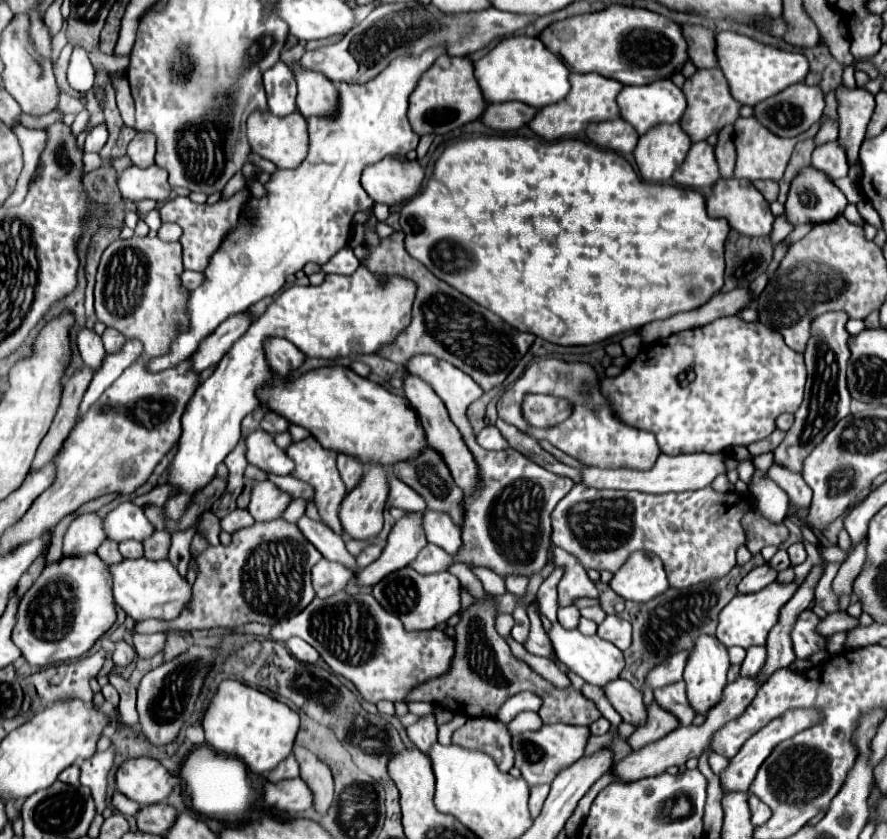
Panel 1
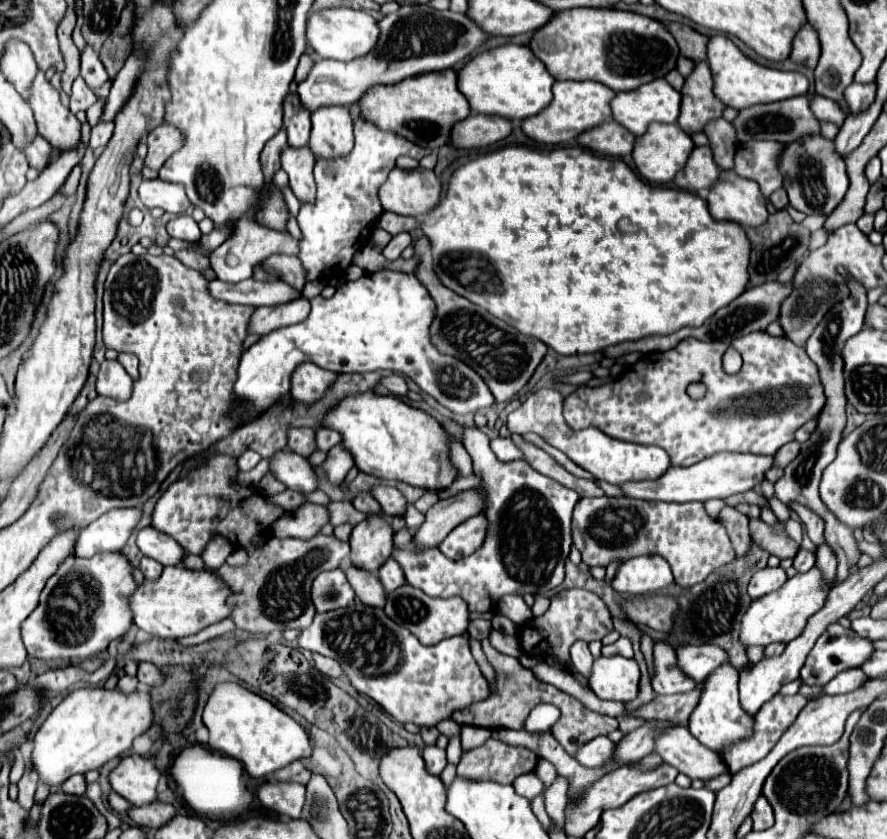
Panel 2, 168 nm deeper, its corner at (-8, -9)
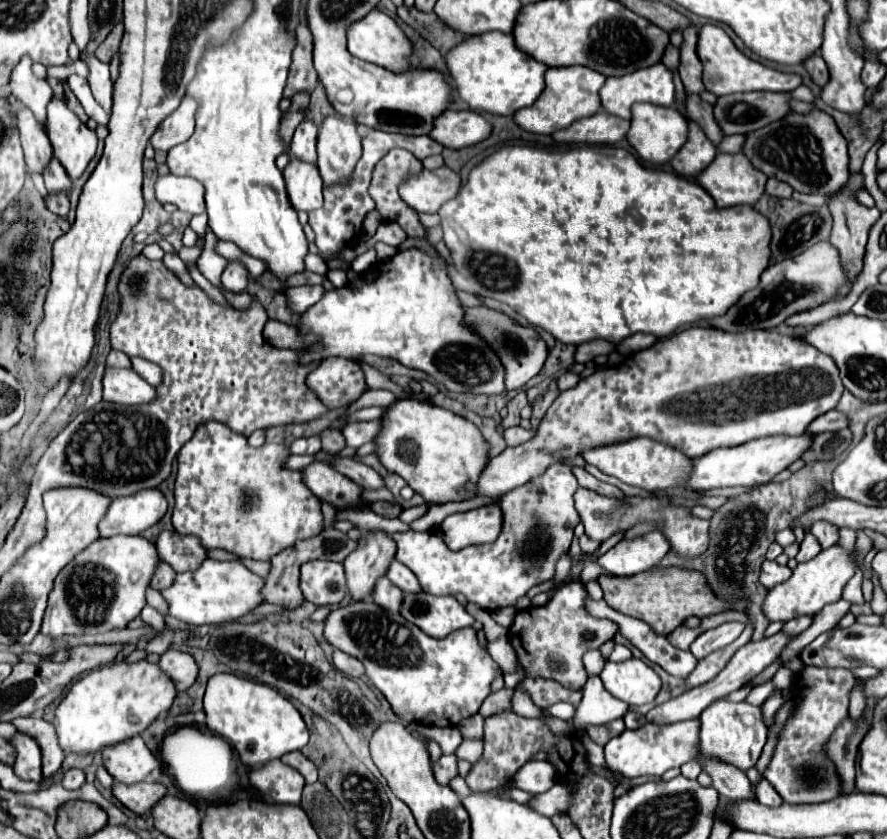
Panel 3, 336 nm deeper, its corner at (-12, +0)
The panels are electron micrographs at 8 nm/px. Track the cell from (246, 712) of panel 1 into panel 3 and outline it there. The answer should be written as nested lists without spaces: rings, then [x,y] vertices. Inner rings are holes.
[[[217,673],[209,679],[205,691],[207,727],[235,747],[243,765],[259,767],[285,753],[303,749],[309,741],[309,731],[301,713],[279,691],[269,685],[255,683],[233,673]]]

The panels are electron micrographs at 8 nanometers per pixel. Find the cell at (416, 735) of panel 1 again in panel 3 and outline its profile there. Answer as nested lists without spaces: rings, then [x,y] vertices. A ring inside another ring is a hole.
[[[443,755],[437,763],[433,763],[433,771],[435,771],[437,783],[449,785],[449,781],[459,775],[459,771],[457,771],[457,757],[455,755]]]

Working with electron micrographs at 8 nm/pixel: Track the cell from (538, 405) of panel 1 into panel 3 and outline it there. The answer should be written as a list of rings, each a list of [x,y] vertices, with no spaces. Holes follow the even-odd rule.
[[[687,327],[625,357],[621,365],[597,371],[581,379],[575,387],[561,391],[541,419],[533,439],[517,447],[507,447],[489,461],[477,483],[479,495],[501,497],[507,491],[529,483],[533,477],[543,475],[549,465],[563,459],[575,459],[587,449],[623,443],[635,437],[661,441],[679,449],[687,457],[697,459],[713,449],[735,447],[749,439],[801,435],[813,419],[837,407],[843,391],[845,387],[835,361],[811,345],[797,341],[797,337],[761,329],[749,333],[727,333],[715,327]]]

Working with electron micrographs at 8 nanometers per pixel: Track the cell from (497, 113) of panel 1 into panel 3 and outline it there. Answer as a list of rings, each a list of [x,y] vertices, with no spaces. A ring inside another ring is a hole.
[[[445,109],[435,121],[429,137],[443,147],[461,149],[487,139],[491,123],[475,111],[453,111]]]

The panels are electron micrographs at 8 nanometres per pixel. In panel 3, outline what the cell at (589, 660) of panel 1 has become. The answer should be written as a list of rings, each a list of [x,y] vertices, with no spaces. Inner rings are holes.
[[[633,657],[623,663],[607,661],[601,671],[601,681],[613,697],[635,707],[651,703],[661,689],[659,675],[641,659]]]

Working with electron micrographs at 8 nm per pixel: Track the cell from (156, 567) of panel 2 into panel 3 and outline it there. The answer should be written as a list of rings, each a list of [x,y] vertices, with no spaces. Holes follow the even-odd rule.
[[[159,563],[159,567],[157,567],[157,571],[155,571],[155,575],[153,575],[153,581],[151,581],[151,587],[153,589],[157,589],[157,591],[163,591],[163,589],[167,589],[167,587],[171,587],[173,585],[173,581],[175,581],[175,571],[167,565],[167,563]]]

